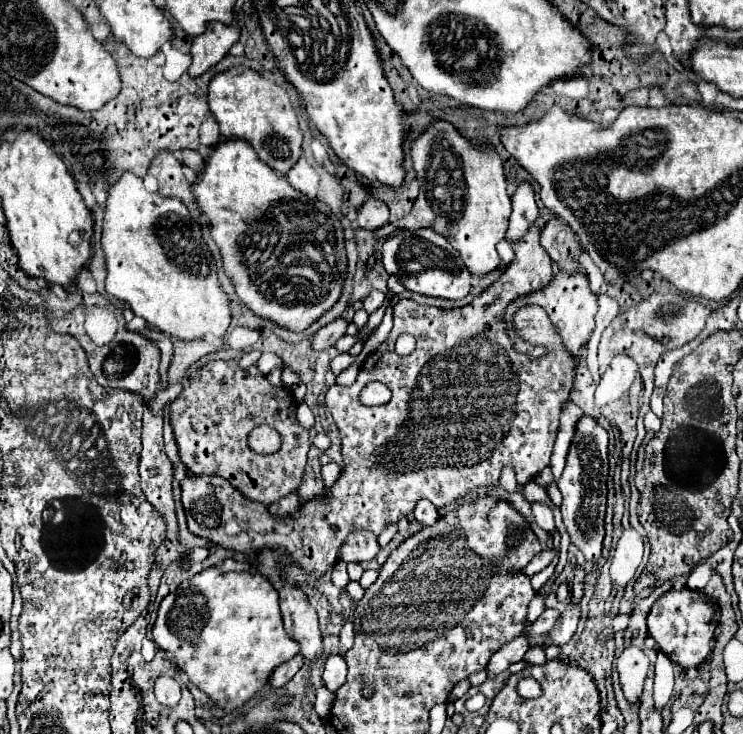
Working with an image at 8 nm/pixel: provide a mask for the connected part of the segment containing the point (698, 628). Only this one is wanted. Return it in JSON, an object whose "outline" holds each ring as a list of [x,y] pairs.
{"outline":[[[682,589],[666,591],[652,607],[648,615],[648,633],[656,639],[660,651],[664,651],[674,663],[684,669],[698,667],[704,663],[712,651],[710,641],[714,639],[714,629],[718,625],[718,607],[700,591]]]}

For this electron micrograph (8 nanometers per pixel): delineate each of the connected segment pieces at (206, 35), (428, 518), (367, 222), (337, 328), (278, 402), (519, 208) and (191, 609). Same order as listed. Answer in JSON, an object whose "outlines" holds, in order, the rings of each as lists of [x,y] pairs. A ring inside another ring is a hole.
{"outlines":[[[[210,23],[206,25],[206,31],[192,41],[192,65],[188,73],[192,77],[202,75],[206,69],[216,65],[230,47],[238,41],[240,27],[238,25],[224,25],[224,23]]],[[[418,501],[416,511],[414,511],[414,517],[416,517],[416,521],[418,521],[422,527],[432,527],[432,525],[436,525],[436,521],[440,519],[438,509],[436,509],[430,501]]],[[[370,197],[362,203],[362,207],[358,209],[358,217],[356,217],[356,223],[362,227],[362,229],[368,229],[368,231],[374,231],[382,225],[388,225],[388,205],[380,199],[374,199],[370,201]]],[[[342,317],[336,319],[336,321],[332,321],[330,325],[324,325],[324,327],[314,335],[312,345],[314,345],[316,349],[324,349],[324,347],[334,345],[334,343],[346,333],[346,327],[348,327],[348,321],[342,319]]],[[[210,361],[194,375],[190,375],[190,387],[180,393],[180,397],[170,405],[170,425],[176,437],[176,445],[180,451],[180,459],[186,469],[194,475],[218,475],[230,481],[240,493],[248,495],[248,499],[264,501],[264,505],[272,505],[292,489],[298,489],[302,473],[306,466],[307,453],[310,447],[309,430],[302,429],[296,419],[296,401],[292,393],[284,387],[274,387],[266,381],[266,377],[256,369],[240,369],[232,361]],[[268,425],[280,433],[282,445],[278,451],[260,455],[254,453],[248,445],[248,435],[252,429]]],[[[520,181],[512,197],[512,215],[510,215],[510,229],[508,229],[506,241],[512,241],[524,235],[530,223],[536,221],[536,217],[538,217],[538,205],[536,205],[534,187],[528,181]]],[[[232,559],[200,571],[162,599],[156,623],[152,627],[152,641],[158,645],[158,649],[170,653],[178,669],[188,675],[190,683],[194,683],[214,701],[218,709],[226,713],[246,705],[270,681],[276,667],[288,663],[298,653],[296,643],[284,631],[284,621],[278,607],[278,591],[262,573],[248,571],[246,563]]]]}

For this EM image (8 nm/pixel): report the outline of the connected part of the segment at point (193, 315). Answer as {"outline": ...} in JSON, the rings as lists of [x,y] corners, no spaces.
{"outline":[[[124,173],[116,183],[108,187],[104,203],[104,229],[102,251],[106,261],[106,291],[130,305],[134,315],[146,319],[158,331],[164,331],[178,339],[198,339],[204,335],[220,337],[230,325],[230,301],[218,285],[218,253],[204,243],[204,235],[198,223],[190,217],[188,207],[182,201],[148,193],[144,181],[132,173]]]}

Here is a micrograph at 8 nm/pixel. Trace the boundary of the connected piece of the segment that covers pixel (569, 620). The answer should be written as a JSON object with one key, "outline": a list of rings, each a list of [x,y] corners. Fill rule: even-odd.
{"outline":[[[568,605],[568,609],[566,609],[566,611],[560,615],[560,619],[556,621],[554,629],[546,635],[548,643],[542,643],[542,645],[530,645],[530,649],[536,649],[536,647],[546,649],[546,647],[550,647],[550,645],[556,645],[556,647],[566,645],[566,643],[572,639],[572,635],[576,633],[578,617],[580,617],[578,605]]]}

